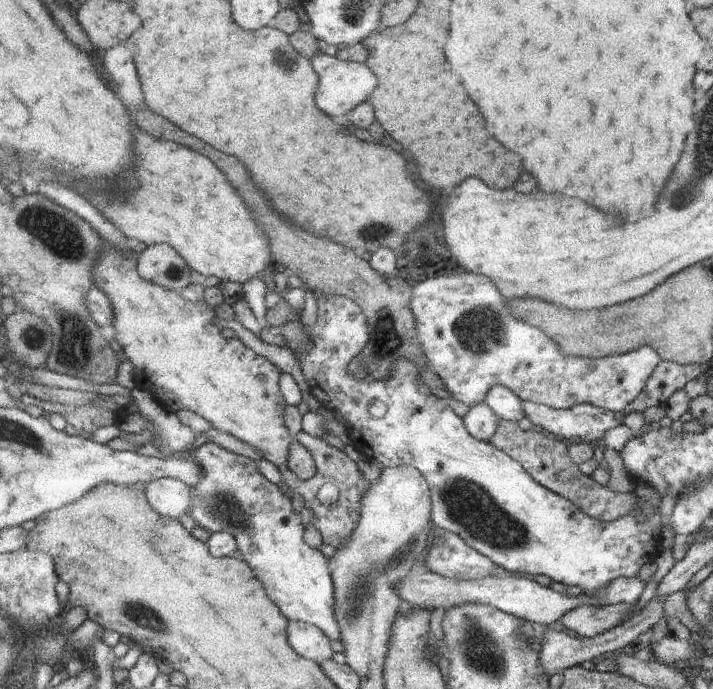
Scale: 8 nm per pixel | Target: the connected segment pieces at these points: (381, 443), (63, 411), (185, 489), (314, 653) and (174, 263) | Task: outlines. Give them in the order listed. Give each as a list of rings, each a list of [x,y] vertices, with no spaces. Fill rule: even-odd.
[[[334,293],[319,294],[317,304],[318,311],[315,324],[305,326],[307,332],[309,332],[311,344],[307,346],[307,350],[303,350],[303,348],[293,349],[294,357],[308,383],[311,394],[331,413],[339,414],[339,416],[341,416],[341,420],[343,420],[345,424],[344,426],[348,432],[353,430],[353,428],[355,428],[357,432],[360,432],[361,438],[359,438],[359,440],[363,440],[363,444],[367,446],[363,452],[369,454],[370,448],[372,461],[376,461],[382,467],[387,468],[409,465],[419,469],[419,472],[422,472],[423,476],[426,476],[431,486],[431,500],[433,504],[432,520],[434,524],[445,530],[458,534],[463,540],[465,540],[465,542],[467,542],[467,544],[469,544],[469,546],[471,546],[471,548],[474,548],[477,552],[483,554],[483,556],[490,558],[495,564],[498,564],[498,566],[503,566],[503,568],[509,570],[509,572],[525,574],[530,577],[535,574],[548,576],[554,582],[561,582],[561,584],[565,584],[565,586],[575,586],[575,588],[579,588],[583,594],[595,594],[599,588],[605,588],[607,584],[610,584],[613,580],[619,579],[620,577],[635,577],[635,574],[639,572],[639,568],[641,568],[643,564],[649,564],[649,562],[655,561],[654,559],[658,554],[657,548],[660,544],[659,532],[662,530],[661,514],[659,514],[658,508],[655,508],[653,514],[651,514],[649,518],[645,518],[645,520],[635,520],[633,514],[625,514],[625,516],[621,516],[621,518],[612,521],[597,520],[597,518],[587,516],[587,514],[583,513],[581,509],[575,506],[575,504],[571,504],[567,498],[553,492],[553,490],[549,490],[549,488],[545,488],[542,484],[539,484],[539,482],[537,482],[537,480],[535,480],[535,478],[533,478],[533,476],[531,476],[531,474],[529,474],[529,472],[527,472],[517,460],[513,460],[509,454],[503,452],[503,450],[499,450],[497,446],[493,446],[491,443],[477,440],[477,438],[467,430],[464,417],[455,412],[455,410],[447,404],[445,399],[435,396],[431,388],[427,386],[427,382],[423,382],[421,372],[419,372],[415,360],[411,362],[409,358],[397,358],[397,360],[393,362],[391,372],[389,372],[389,376],[387,376],[385,380],[374,380],[369,382],[365,380],[357,380],[356,376],[351,376],[351,374],[347,372],[347,368],[349,368],[349,364],[351,364],[353,357],[357,356],[359,351],[365,350],[371,337],[369,336],[371,330],[369,330],[370,328],[366,313],[363,312],[361,306],[359,306],[354,300],[351,300],[351,298],[335,295]]]
[[[24,392],[20,400],[25,405],[38,406],[47,416],[51,414],[64,416],[68,424],[71,424],[78,431],[78,435],[87,440],[92,440],[91,435],[97,428],[114,424],[113,413],[107,408],[101,408],[95,404],[89,404],[86,407],[62,405],[51,401],[42,401]]]
[[[163,477],[149,480],[145,486],[147,498],[159,514],[178,521],[193,510],[193,496],[186,482]]]
[[[299,620],[290,621],[287,636],[291,646],[305,658],[318,665],[333,658],[330,637],[315,625],[305,624]]]
[[[148,245],[139,255],[139,274],[167,290],[183,290],[191,284],[192,268],[173,246]]]

